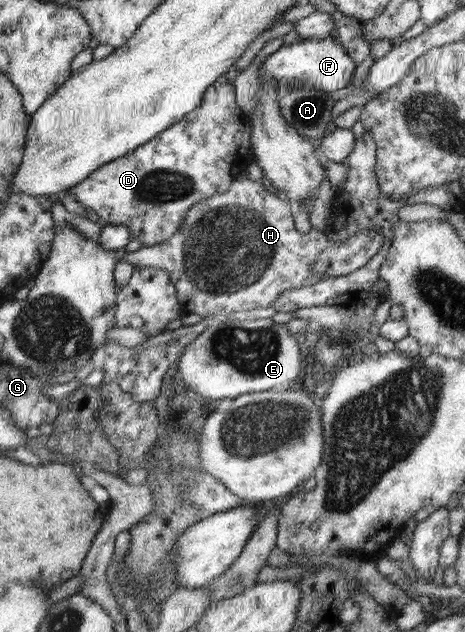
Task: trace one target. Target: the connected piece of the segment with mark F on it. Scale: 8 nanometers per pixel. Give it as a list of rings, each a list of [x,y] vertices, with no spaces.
[[[332,37],[327,39],[298,39],[293,45],[284,45],[269,55],[259,69],[258,75],[264,79],[274,79],[277,85],[289,87],[291,84],[301,84],[301,86],[314,89],[334,92],[337,89],[347,87],[353,81],[353,76],[357,64],[351,60],[347,52],[338,40]]]

